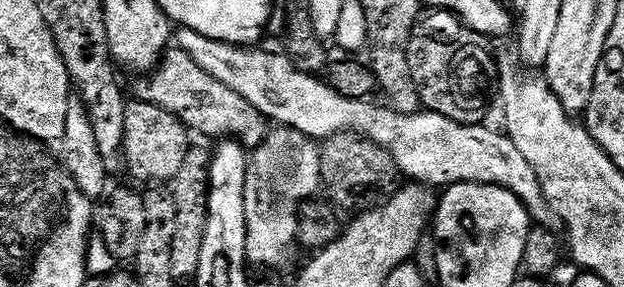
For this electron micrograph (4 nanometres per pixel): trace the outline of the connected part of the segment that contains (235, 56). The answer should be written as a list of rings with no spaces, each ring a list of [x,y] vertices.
[[[184,28],[176,31],[175,42],[183,52],[187,52],[187,56],[191,56],[191,60],[195,60],[195,64],[199,64],[199,68],[203,68],[203,72],[207,72],[207,76],[215,76],[215,80],[219,80],[219,84],[227,84],[231,92],[239,92],[239,96],[243,96],[243,100],[247,100],[247,104],[255,107],[270,123],[298,130],[314,140],[324,140],[332,134],[346,132],[360,134],[362,138],[368,138],[376,146],[382,146],[395,160],[398,171],[404,177],[406,174],[409,177],[406,179],[414,183],[430,188],[438,188],[437,186],[448,188],[454,186],[456,182],[478,182],[488,186],[498,186],[512,192],[525,205],[530,219],[538,227],[553,228],[558,225],[557,216],[549,206],[543,186],[539,184],[539,176],[535,176],[535,168],[531,168],[523,152],[515,148],[508,133],[500,129],[499,131],[488,130],[488,125],[485,124],[464,126],[455,120],[447,120],[445,116],[432,112],[400,114],[388,105],[376,106],[373,100],[344,98],[339,92],[329,87],[328,81],[294,68],[293,62],[284,53],[268,54],[265,50],[257,50],[261,48],[246,48],[233,46],[230,42],[216,42],[199,32]]]

